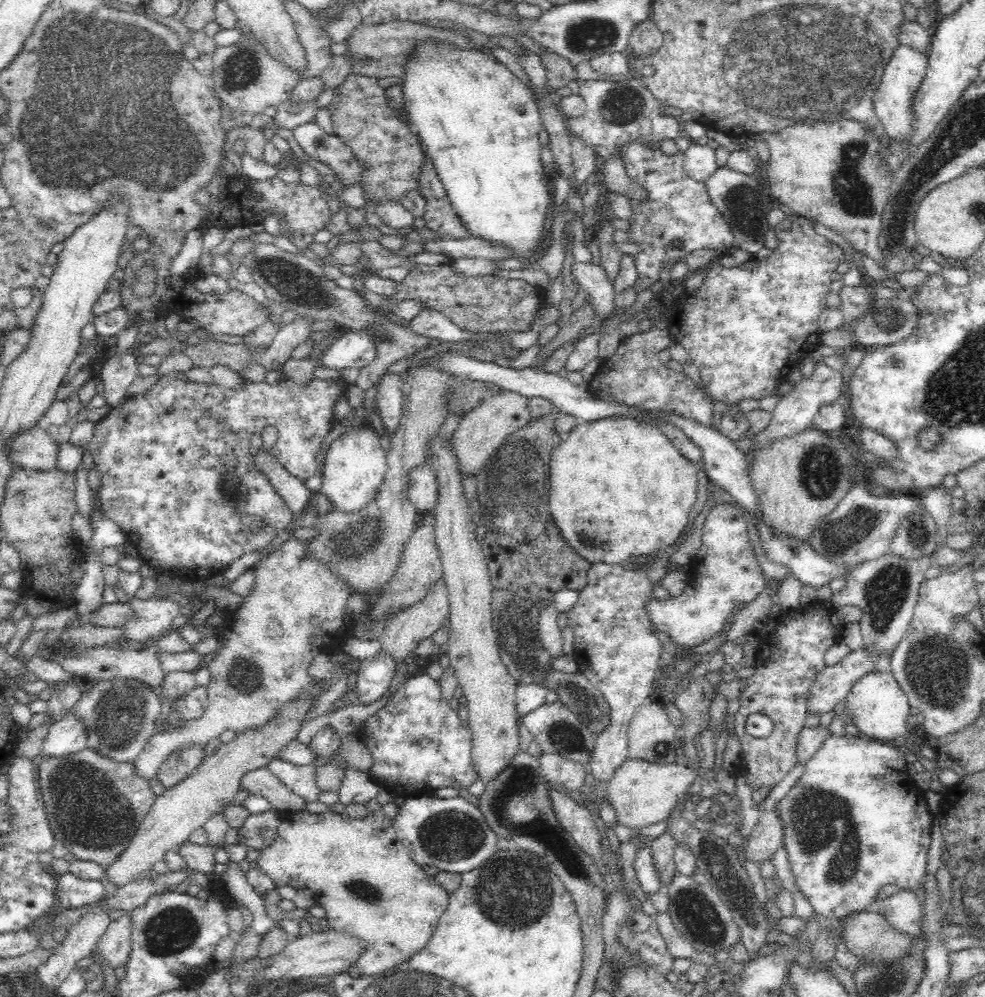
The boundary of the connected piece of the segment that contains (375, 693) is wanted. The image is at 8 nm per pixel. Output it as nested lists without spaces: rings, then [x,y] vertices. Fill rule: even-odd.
[[[380,652],[374,658],[361,662],[356,680],[357,704],[372,704],[389,691],[392,678],[396,678],[396,661],[386,653]]]

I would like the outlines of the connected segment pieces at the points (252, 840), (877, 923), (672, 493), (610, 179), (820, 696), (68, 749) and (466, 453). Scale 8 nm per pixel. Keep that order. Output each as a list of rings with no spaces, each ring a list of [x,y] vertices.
[[[270,809],[262,814],[252,814],[247,817],[239,828],[240,843],[249,850],[264,850],[277,837],[283,813],[278,809]]]
[[[870,910],[853,913],[841,924],[841,940],[846,948],[857,956],[858,960],[868,963],[891,963],[907,955],[912,946],[912,936],[905,932],[898,932],[881,914]]]
[[[602,418],[595,422],[586,422],[576,425],[560,444],[553,448],[551,452],[550,468],[548,472],[548,481],[550,483],[550,494],[548,506],[550,514],[556,528],[560,531],[562,538],[567,542],[578,556],[590,561],[591,564],[604,562],[606,564],[634,565],[645,559],[647,556],[655,554],[665,546],[671,546],[673,542],[682,534],[685,527],[688,526],[688,515],[694,506],[696,500],[696,489],[698,488],[698,478],[696,477],[696,466],[692,461],[684,458],[679,450],[667,439],[658,427],[647,424],[644,421],[636,419],[622,418]]]
[[[620,153],[612,154],[612,158],[605,161],[604,167],[600,170],[604,180],[602,185],[607,191],[617,192],[629,198],[646,198],[646,191],[632,183],[630,177],[626,175],[626,168]]]
[[[864,649],[852,651],[834,666],[826,666],[818,673],[808,695],[807,709],[810,714],[830,712],[848,697],[853,685],[880,663],[880,657],[866,653]]]
[[[70,712],[49,726],[42,746],[42,757],[76,754],[86,748],[86,723]]]
[[[502,389],[502,392],[482,400],[472,412],[464,416],[454,431],[451,442],[451,451],[455,454],[459,475],[462,479],[466,476],[476,476],[490,456],[494,454],[503,440],[518,429],[526,427],[530,422],[529,398],[520,396],[513,390]]]

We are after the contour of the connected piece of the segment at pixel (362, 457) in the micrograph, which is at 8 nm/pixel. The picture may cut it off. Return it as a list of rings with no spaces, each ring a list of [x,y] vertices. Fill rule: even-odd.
[[[365,421],[358,430],[346,432],[333,440],[325,454],[320,492],[329,498],[334,507],[343,511],[356,511],[368,505],[377,495],[387,471],[385,447],[385,440]]]

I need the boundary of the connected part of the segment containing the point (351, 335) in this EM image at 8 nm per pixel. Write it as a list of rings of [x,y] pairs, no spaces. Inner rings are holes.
[[[346,330],[346,334],[338,336],[330,346],[327,347],[318,366],[322,370],[344,370],[344,368],[367,367],[376,358],[376,347],[367,330]]]

